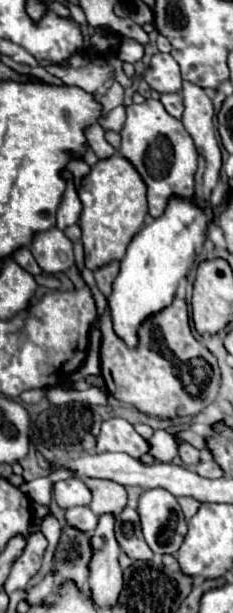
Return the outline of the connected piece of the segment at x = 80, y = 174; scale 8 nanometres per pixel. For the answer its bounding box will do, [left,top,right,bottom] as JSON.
[67,159,89,189]

